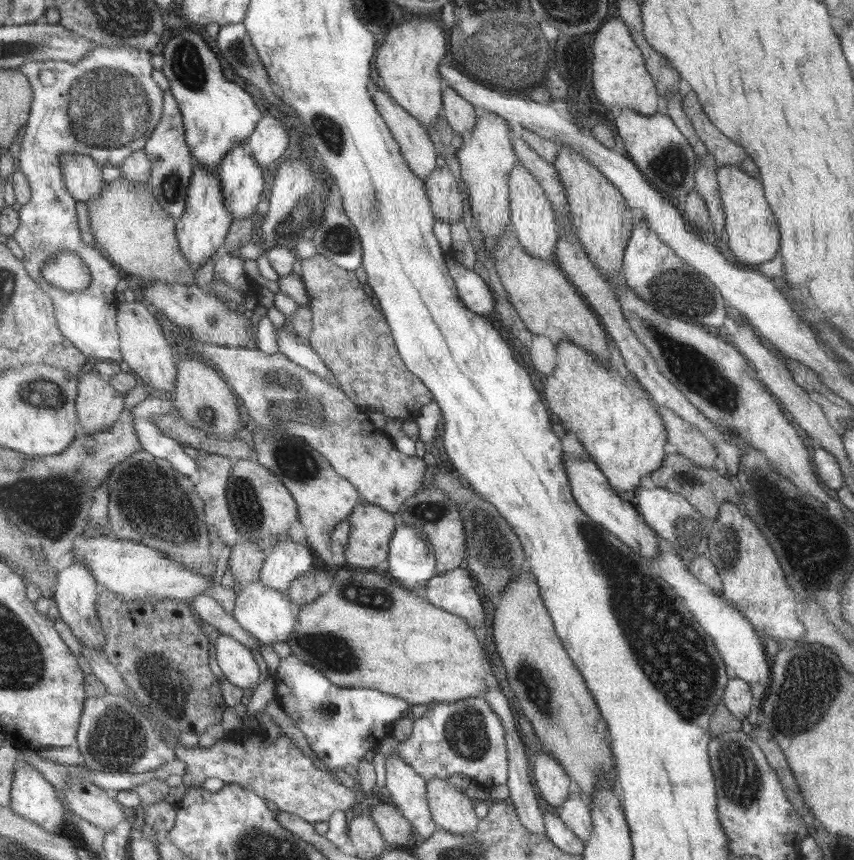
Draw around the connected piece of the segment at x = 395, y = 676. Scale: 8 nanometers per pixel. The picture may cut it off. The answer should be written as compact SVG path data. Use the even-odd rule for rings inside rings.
M343 566L333 578L335 582L327 594L313 604L301 606L301 624L297 634L287 642L293 654L323 670L341 688L365 686L371 690L385 690L385 694L397 694L411 706L437 706L487 694L489 672L485 664L489 662L489 654L477 638L477 632L467 624L467 618L433 606L429 598L419 598L405 586L395 586L389 574Z

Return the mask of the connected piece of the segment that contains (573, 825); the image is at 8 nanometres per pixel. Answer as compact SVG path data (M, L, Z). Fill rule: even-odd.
M575 790L571 798L557 808L557 814L583 842L589 842L593 838L593 828L595 828L593 808L589 806L589 800L579 790Z

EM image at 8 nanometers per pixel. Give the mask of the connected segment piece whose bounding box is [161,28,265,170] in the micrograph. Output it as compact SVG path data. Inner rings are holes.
M189 28L179 30L167 42L161 54L165 58L163 74L167 76L171 84L171 94L179 102L185 118L191 154L197 158L199 164L203 164L203 168L217 170L237 146L253 136L265 116L249 92L225 78L219 54L211 50L201 34Z

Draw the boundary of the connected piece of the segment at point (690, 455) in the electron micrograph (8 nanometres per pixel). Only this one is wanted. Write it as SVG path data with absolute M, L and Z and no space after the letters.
M659 406L659 412L669 430L669 444L677 446L677 454L683 454L687 460L697 462L709 470L715 468L715 460L721 456L711 438L695 424L683 420L675 410Z

